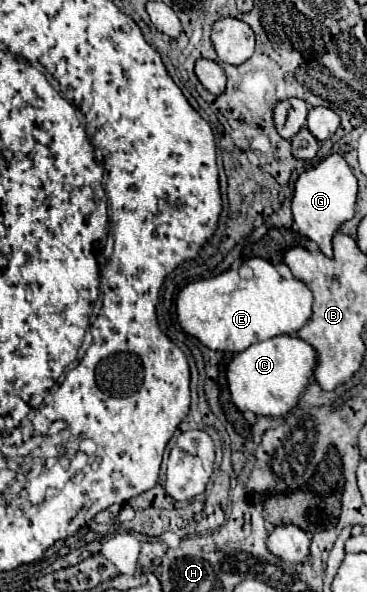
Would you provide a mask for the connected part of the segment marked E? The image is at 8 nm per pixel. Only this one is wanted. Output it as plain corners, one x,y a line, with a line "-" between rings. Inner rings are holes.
249,258
245,262
253,268
253,278
245,280
237,270
225,270
213,278
189,282
177,294
177,322
211,350
243,352
259,340
299,330
311,318
313,296
305,282
285,280
271,262
263,258

